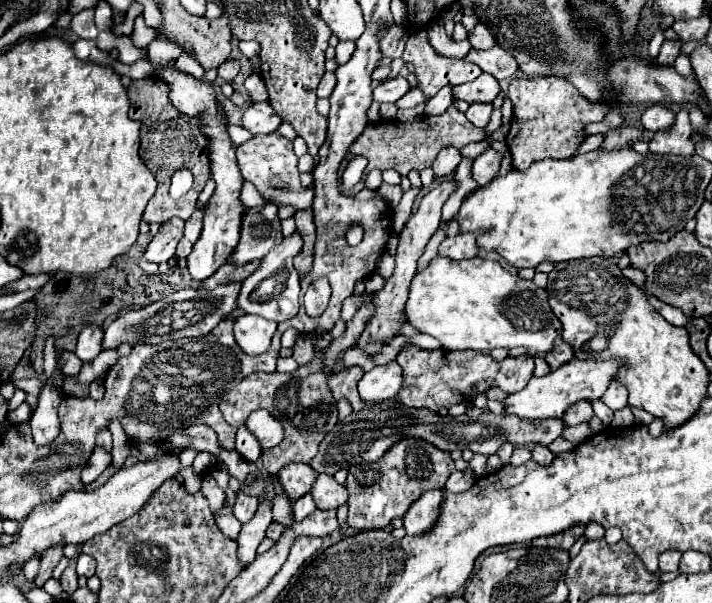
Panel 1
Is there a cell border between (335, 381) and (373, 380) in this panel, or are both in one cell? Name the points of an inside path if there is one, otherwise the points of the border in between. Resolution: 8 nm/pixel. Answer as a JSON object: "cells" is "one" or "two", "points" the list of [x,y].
{"cells":"two","points":[[365,372],[362,379],[360,379],[357,388],[360,397],[362,398],[362,401],[366,405]]}

